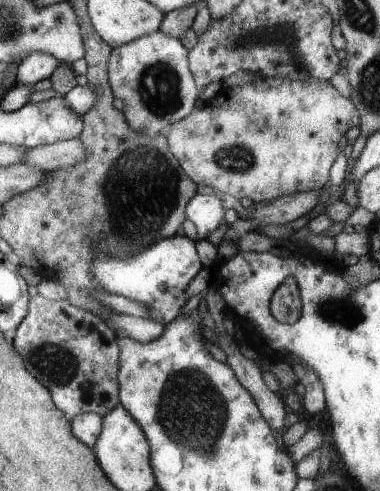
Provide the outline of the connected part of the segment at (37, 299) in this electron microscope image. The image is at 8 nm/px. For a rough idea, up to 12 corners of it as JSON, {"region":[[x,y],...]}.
{"region":[[29,298],[16,352],[70,418],[120,403],[115,331]]}

